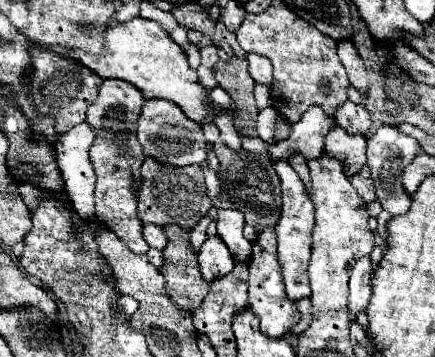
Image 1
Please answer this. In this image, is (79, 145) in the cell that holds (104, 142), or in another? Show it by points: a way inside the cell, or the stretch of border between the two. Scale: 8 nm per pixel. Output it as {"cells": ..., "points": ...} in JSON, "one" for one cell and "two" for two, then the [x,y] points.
{"cells":"two","points":[[86,121],[94,130],[90,159],[97,175],[95,220]]}

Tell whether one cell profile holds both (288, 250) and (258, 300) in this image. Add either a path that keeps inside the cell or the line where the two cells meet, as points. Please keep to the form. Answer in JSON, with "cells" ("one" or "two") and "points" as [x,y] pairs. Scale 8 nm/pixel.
{"cells":"two","points":[[274,228],[278,240],[278,259],[281,265],[286,293],[291,300],[296,301]]}

